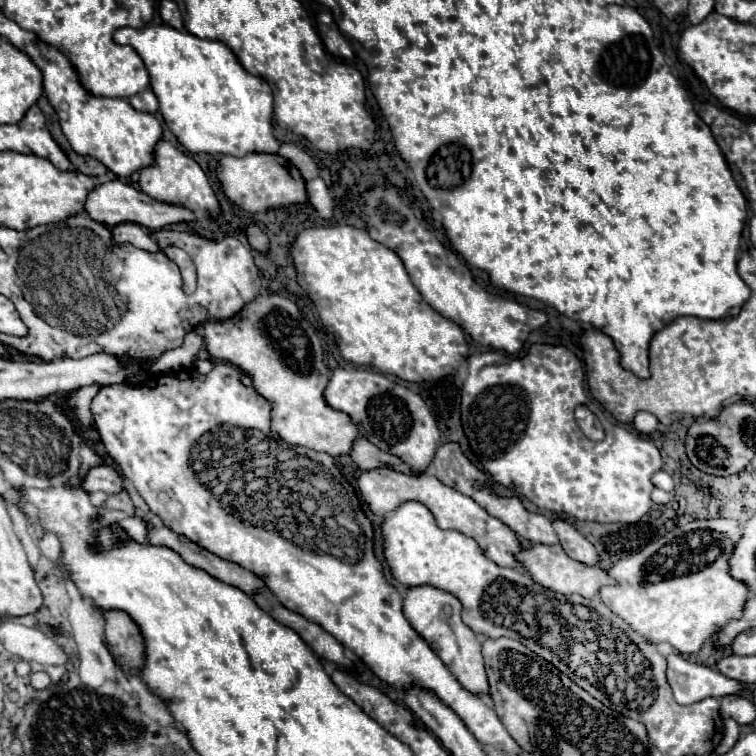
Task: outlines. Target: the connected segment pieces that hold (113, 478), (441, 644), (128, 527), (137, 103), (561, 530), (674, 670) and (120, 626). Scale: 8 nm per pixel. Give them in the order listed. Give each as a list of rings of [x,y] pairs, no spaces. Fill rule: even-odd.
[[[95,466],[83,480],[83,488],[87,492],[97,492],[103,490],[107,494],[117,494],[123,490],[123,476],[109,468],[109,466]]]
[[[421,586],[421,588],[407,588],[407,596],[403,602],[403,614],[415,632],[427,642],[427,646],[441,658],[447,670],[455,676],[455,680],[471,694],[489,696],[489,684],[483,668],[481,656],[481,642],[479,636],[463,624],[461,620],[461,602],[447,592],[437,588]]]
[[[133,516],[133,518],[125,518],[125,520],[121,520],[121,522],[115,522],[115,524],[117,524],[119,528],[123,528],[131,540],[135,540],[135,542],[145,542],[145,538],[147,538],[147,524],[145,524],[145,520]]]
[[[147,88],[145,92],[139,92],[137,96],[131,96],[129,98],[129,104],[135,110],[139,110],[139,112],[149,112],[149,114],[155,114],[157,112],[157,106],[159,106],[151,88]]]
[[[555,520],[553,528],[555,528],[555,532],[557,532],[559,540],[561,540],[561,546],[565,548],[565,552],[571,558],[575,558],[575,560],[579,560],[579,562],[583,562],[587,566],[599,564],[599,554],[597,554],[595,546],[587,538],[583,538],[569,522]]]
[[[681,654],[667,656],[667,682],[679,704],[695,704],[705,698],[723,698],[731,694],[741,694],[741,684],[727,678],[725,674],[693,664]]]
[[[101,612],[105,618],[105,638],[119,666],[127,666],[133,674],[143,668],[143,640],[137,624],[125,612]]]

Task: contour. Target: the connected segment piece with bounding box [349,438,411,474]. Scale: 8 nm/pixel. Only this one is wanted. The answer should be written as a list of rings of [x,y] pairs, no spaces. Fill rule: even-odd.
[[[365,438],[355,440],[349,456],[353,458],[355,466],[361,470],[373,470],[373,468],[387,466],[387,468],[393,468],[397,472],[411,474],[409,468],[405,468],[405,464],[401,464],[401,460],[397,460],[395,456],[389,456],[387,452],[381,452],[379,448],[373,448],[373,444],[369,444],[369,440],[365,440]]]

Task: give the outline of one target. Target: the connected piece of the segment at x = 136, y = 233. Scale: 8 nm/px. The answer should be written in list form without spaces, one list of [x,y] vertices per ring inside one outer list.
[[[123,222],[123,224],[117,224],[111,228],[111,234],[115,238],[117,244],[133,244],[141,250],[147,250],[147,252],[157,252],[159,246],[151,240],[149,232],[145,228],[141,228],[139,224],[131,224],[131,222]]]

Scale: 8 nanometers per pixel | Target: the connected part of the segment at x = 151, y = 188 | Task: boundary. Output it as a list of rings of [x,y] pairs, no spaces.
[[[161,140],[155,148],[155,166],[149,166],[149,168],[143,168],[139,172],[139,188],[151,196],[153,200],[157,202],[165,202],[165,204],[177,204],[177,206],[185,206],[193,212],[197,210],[205,210],[207,216],[211,220],[215,220],[219,214],[221,214],[221,206],[219,206],[219,200],[205,176],[205,172],[201,170],[201,166],[191,158],[187,156],[185,152],[177,150],[175,146],[171,146],[169,142]]]

